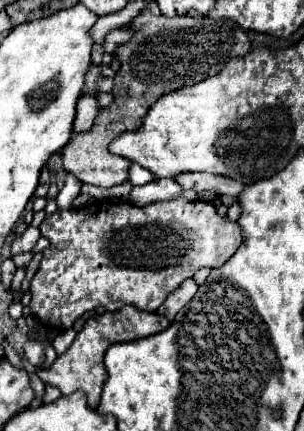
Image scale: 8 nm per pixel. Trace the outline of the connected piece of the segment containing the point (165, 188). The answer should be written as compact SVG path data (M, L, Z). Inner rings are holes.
M157 180L157 182L143 184L143 186L133 186L129 200L135 206L147 206L157 200L177 198L179 194L181 194L181 186L175 180Z

